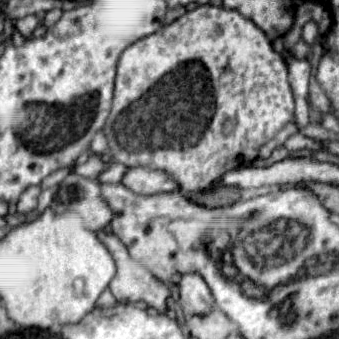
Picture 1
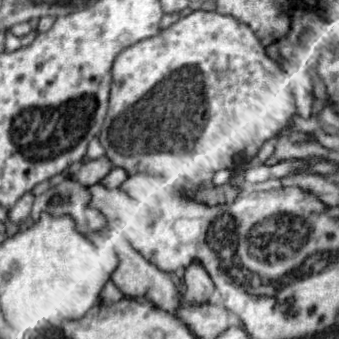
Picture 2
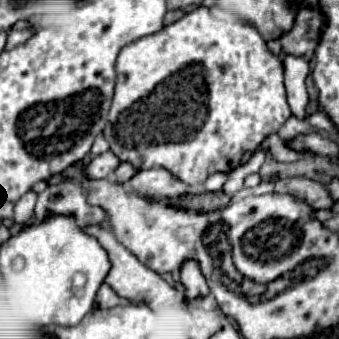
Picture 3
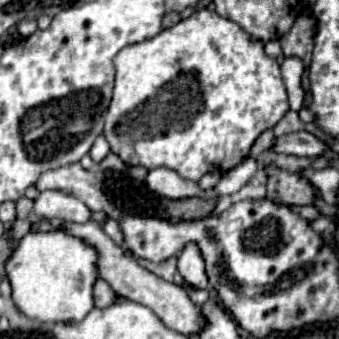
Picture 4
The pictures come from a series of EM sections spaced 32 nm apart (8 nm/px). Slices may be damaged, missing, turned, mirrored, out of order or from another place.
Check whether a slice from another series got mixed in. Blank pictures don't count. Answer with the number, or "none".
none

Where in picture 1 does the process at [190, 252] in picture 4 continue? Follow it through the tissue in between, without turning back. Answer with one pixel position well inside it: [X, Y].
[196, 298]

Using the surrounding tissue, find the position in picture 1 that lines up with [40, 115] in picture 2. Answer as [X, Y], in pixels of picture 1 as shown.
[44, 110]

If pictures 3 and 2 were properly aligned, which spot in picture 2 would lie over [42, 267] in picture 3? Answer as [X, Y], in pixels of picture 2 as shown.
[38, 272]

